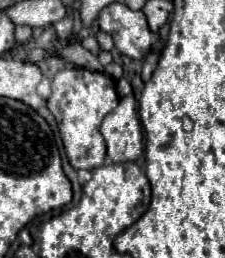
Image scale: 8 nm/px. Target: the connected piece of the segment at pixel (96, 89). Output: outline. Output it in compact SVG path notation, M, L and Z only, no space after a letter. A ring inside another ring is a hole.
M65 68L55 74L51 82L51 98L47 100L47 108L51 110L59 124L65 152L75 170L79 168L93 170L97 166L103 166L105 140L99 132L99 124L115 108L117 102L119 96L115 90L115 82L107 74L91 72L85 68Z

